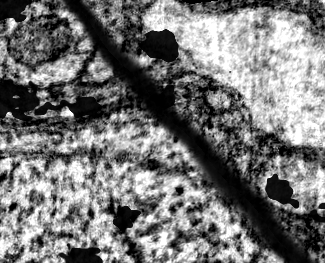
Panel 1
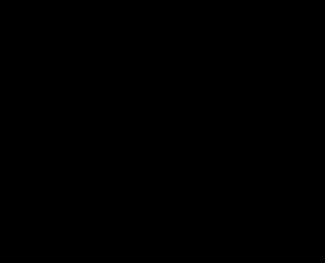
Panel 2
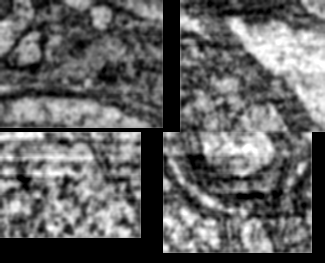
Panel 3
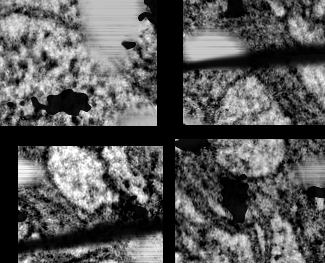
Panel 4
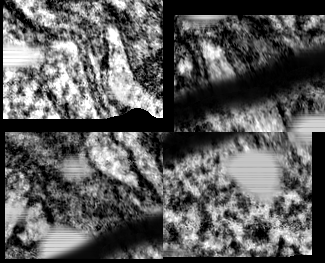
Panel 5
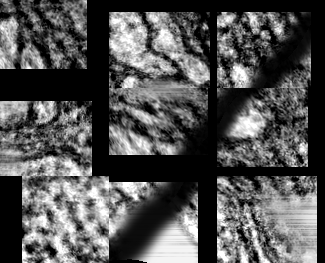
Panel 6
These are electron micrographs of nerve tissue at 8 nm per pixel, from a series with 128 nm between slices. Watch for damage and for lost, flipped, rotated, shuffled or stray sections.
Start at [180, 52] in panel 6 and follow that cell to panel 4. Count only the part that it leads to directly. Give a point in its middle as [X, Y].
[125, 150]

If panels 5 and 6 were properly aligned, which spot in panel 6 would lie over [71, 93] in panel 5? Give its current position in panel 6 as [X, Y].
[222, 234]

